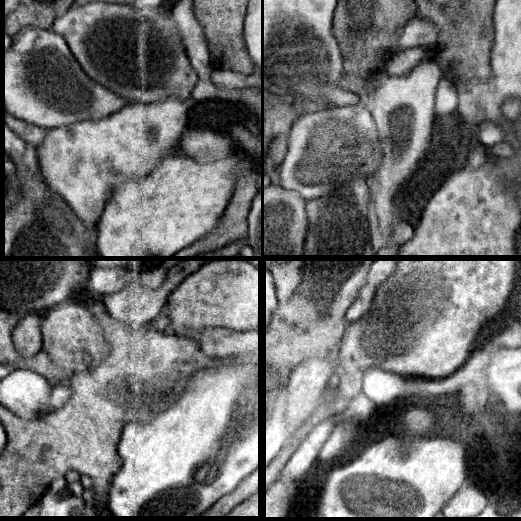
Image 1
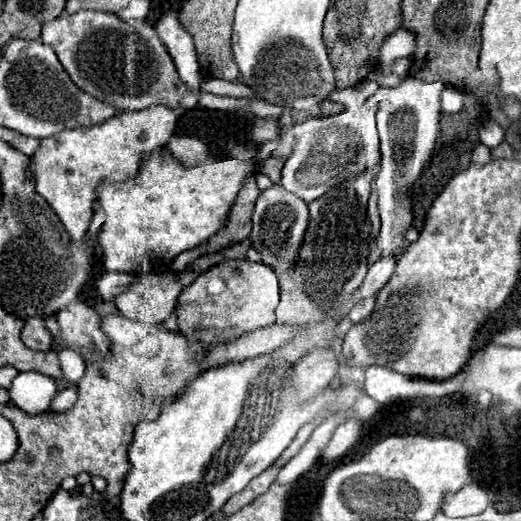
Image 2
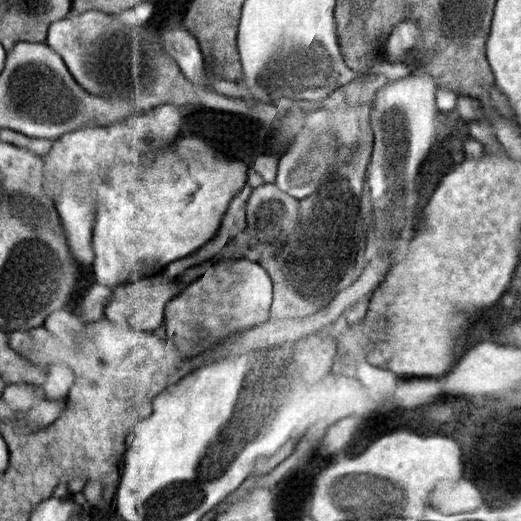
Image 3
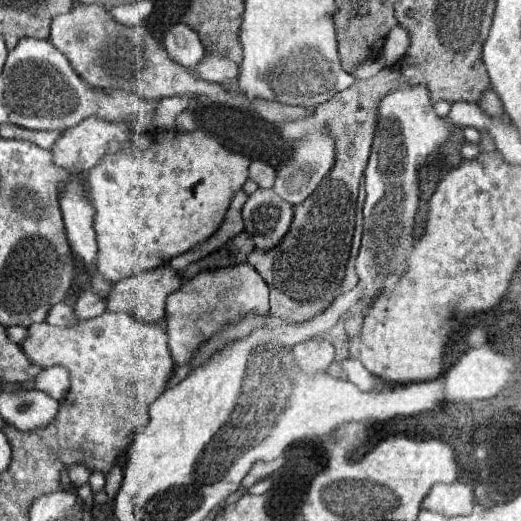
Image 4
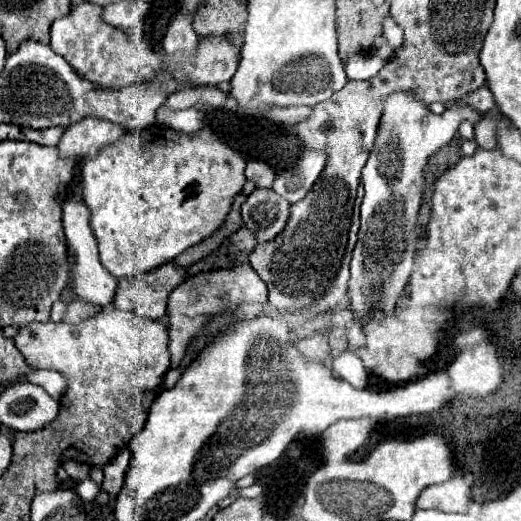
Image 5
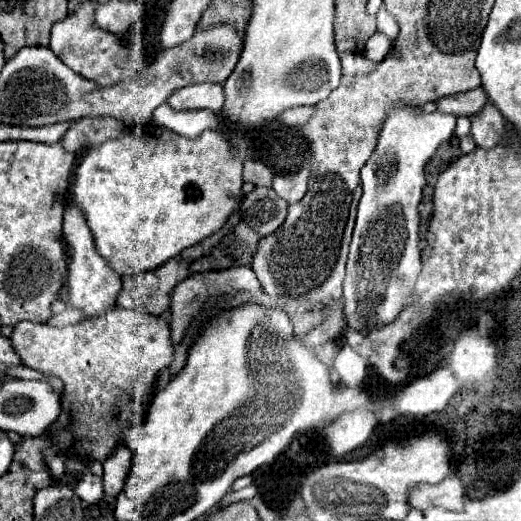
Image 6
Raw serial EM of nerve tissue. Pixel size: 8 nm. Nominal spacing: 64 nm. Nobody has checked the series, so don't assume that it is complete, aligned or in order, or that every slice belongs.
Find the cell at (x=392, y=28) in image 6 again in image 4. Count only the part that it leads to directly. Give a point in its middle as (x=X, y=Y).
(x=396, y=44)

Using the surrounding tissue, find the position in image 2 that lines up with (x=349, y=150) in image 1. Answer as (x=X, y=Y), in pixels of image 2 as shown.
(x=354, y=152)

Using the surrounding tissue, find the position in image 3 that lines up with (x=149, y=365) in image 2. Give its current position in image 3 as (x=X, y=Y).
(x=139, y=375)

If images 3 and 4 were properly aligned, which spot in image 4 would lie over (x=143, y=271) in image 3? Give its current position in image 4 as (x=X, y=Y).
(x=145, y=265)

